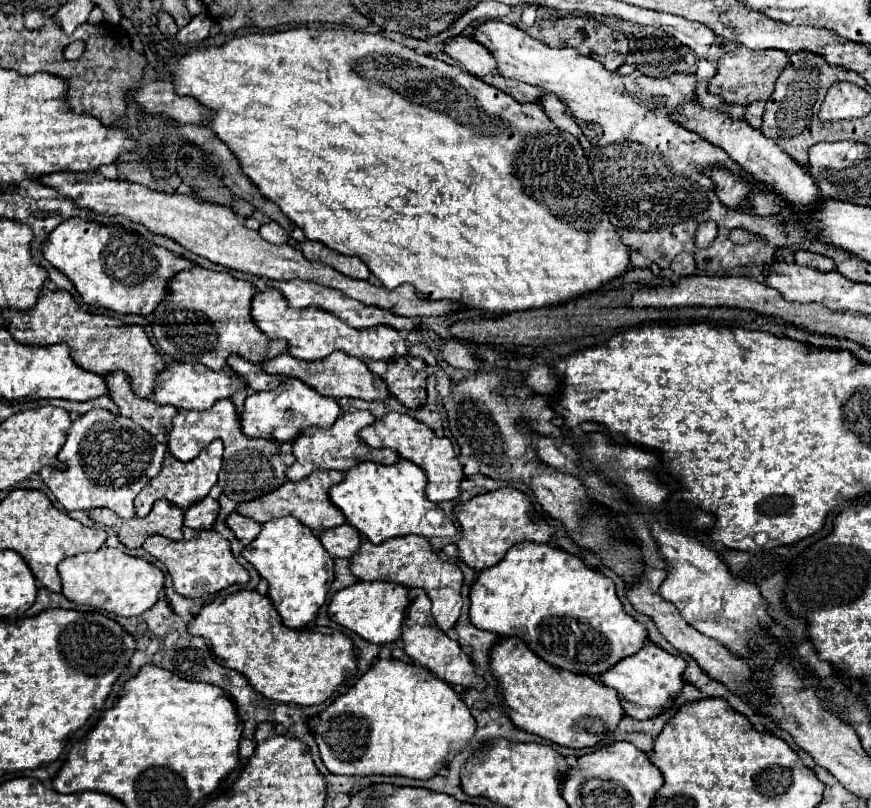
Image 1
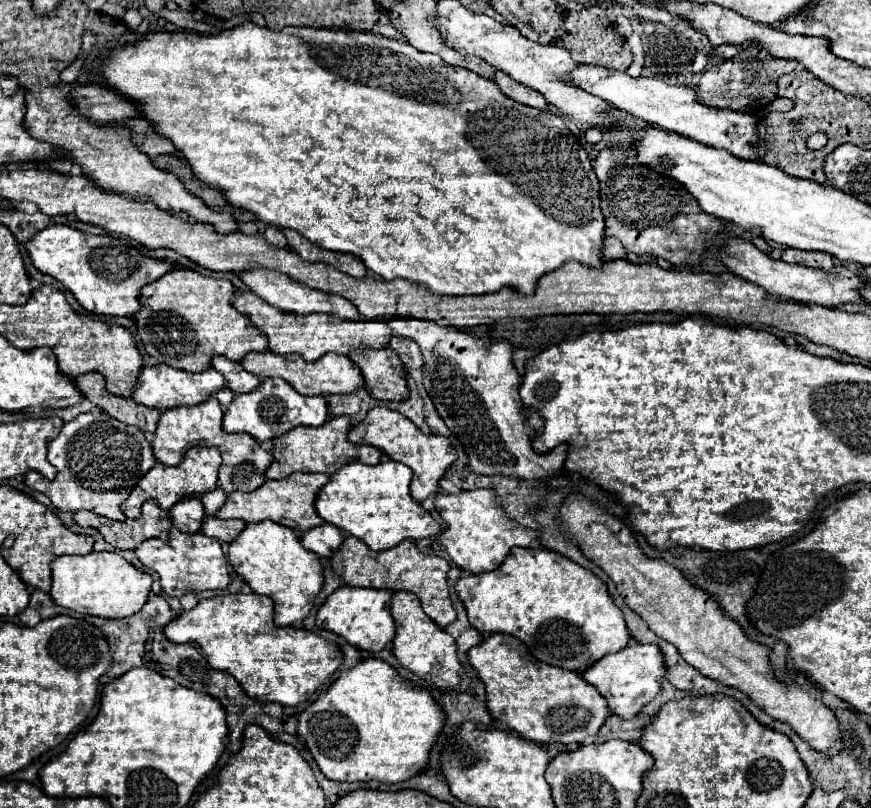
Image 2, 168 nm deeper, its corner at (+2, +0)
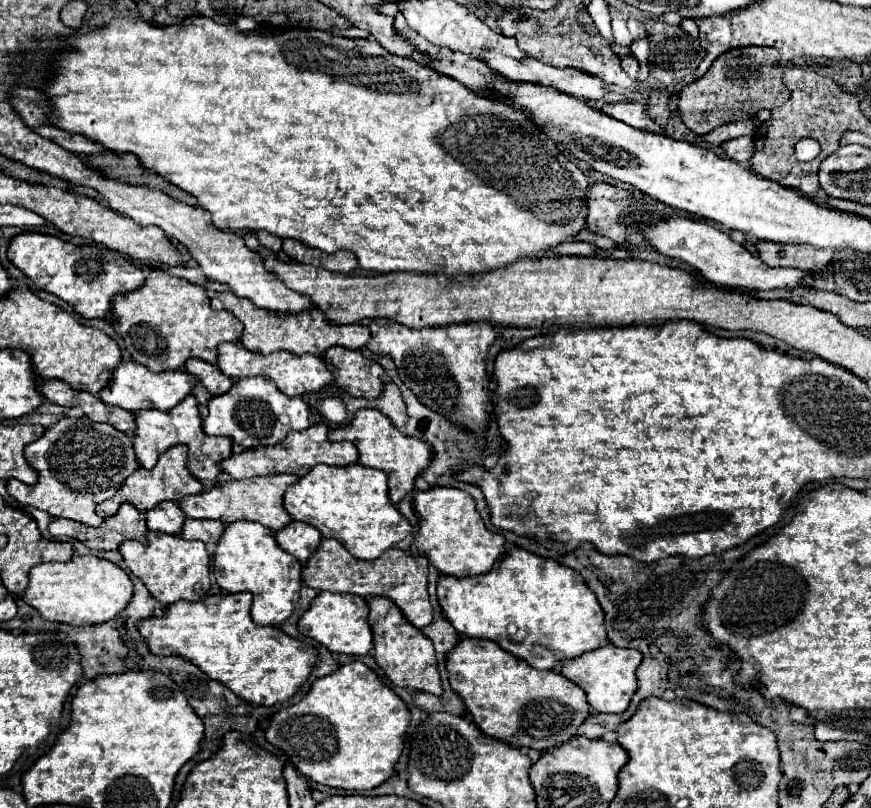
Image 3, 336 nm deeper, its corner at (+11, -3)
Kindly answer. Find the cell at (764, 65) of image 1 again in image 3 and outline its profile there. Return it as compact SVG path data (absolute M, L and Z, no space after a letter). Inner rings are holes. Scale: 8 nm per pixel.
M735 48L721 54L705 76L687 84L679 94L679 114L687 128L697 134L709 134L721 124L753 118L761 108L775 108L787 100L789 92L783 86L781 52L775 48Z

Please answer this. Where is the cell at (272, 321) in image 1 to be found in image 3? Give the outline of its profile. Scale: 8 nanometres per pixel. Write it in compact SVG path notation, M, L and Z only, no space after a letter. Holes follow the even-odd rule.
M219 292L213 296L213 308L221 308L221 310L231 310L241 322L243 322L243 336L241 336L241 344L251 350L251 352L259 352L263 356L275 352L275 350L287 350L291 354L315 354L315 356L323 356L329 348L333 346L345 346L345 348L363 348L369 338L371 332L367 326L337 326L337 324L329 324L325 320L325 316L321 312L305 312L305 314L277 314L277 312L269 312L263 308L257 308L251 300L247 298L239 298L233 292Z

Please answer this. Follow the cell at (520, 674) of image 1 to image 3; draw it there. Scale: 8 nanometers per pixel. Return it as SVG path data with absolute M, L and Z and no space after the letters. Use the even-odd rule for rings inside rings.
M461 638L447 654L447 674L473 722L487 736L517 748L551 750L577 734L577 728L589 718L589 702L581 688L557 670L531 668L493 640Z

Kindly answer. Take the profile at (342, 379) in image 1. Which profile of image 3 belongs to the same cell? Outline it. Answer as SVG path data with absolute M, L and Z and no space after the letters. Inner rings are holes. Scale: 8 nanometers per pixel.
M225 342L225 344L219 346L217 366L221 368L223 374L227 374L227 376L231 376L235 380L245 378L245 376L265 376L265 378L273 380L277 384L277 388L287 396L311 394L311 392L317 392L323 386L333 382L333 372L329 372L325 360L319 358L319 356L311 356L311 354L295 356L295 354L285 352L285 350L273 352L269 356L261 356L261 354L251 352L251 350L243 348L241 344L233 344L233 342Z

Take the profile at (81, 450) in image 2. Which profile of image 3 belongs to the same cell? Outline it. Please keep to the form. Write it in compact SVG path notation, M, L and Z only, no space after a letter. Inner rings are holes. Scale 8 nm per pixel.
M87 416L61 418L57 424L49 426L41 438L25 448L25 458L39 472L37 484L27 486L19 480L9 480L7 492L25 506L45 510L55 518L83 522L87 526L103 522L95 512L97 504L109 500L127 476L139 468L131 438L109 424L93 422Z

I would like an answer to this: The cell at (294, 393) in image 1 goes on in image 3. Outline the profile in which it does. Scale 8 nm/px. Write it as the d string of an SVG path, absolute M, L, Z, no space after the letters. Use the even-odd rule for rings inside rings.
M239 378L227 394L209 402L209 416L203 430L209 436L229 436L241 448L255 448L281 442L289 430L305 430L311 426L311 412L301 396L285 396L269 378Z

